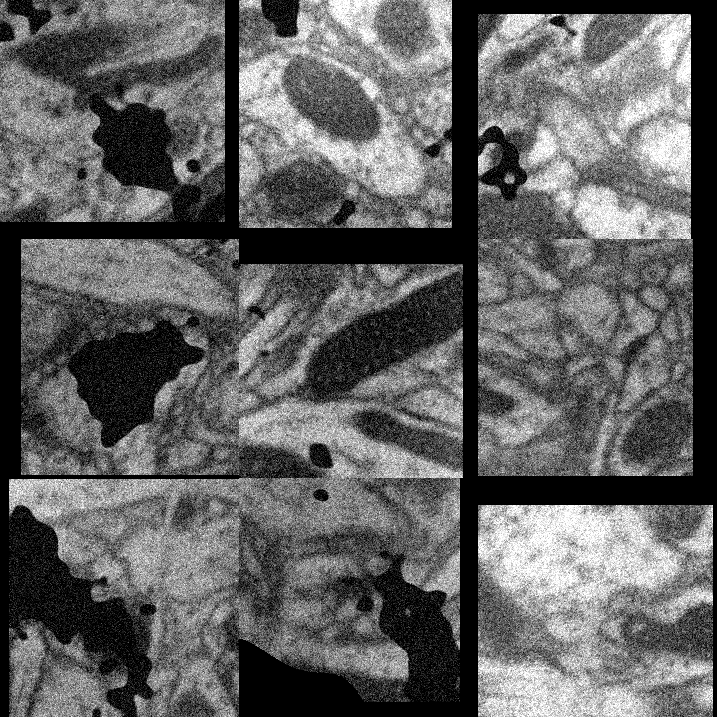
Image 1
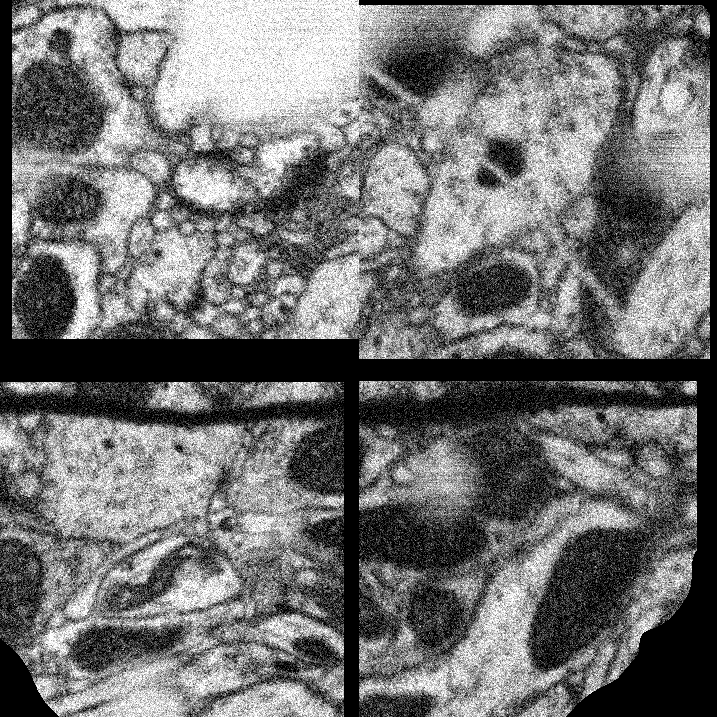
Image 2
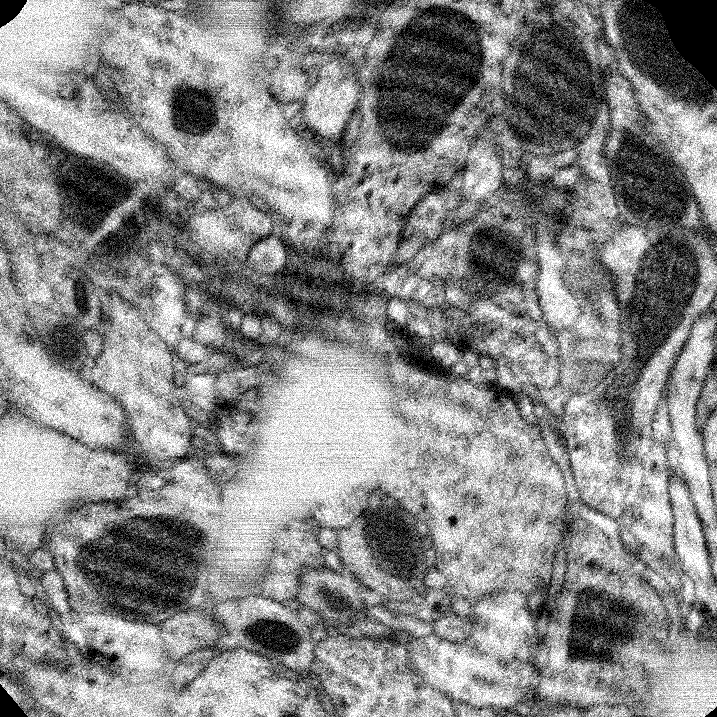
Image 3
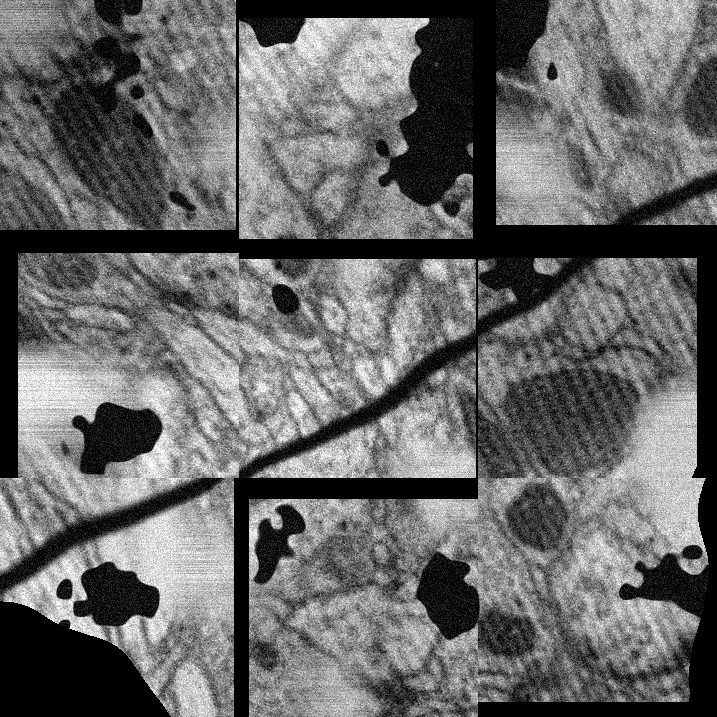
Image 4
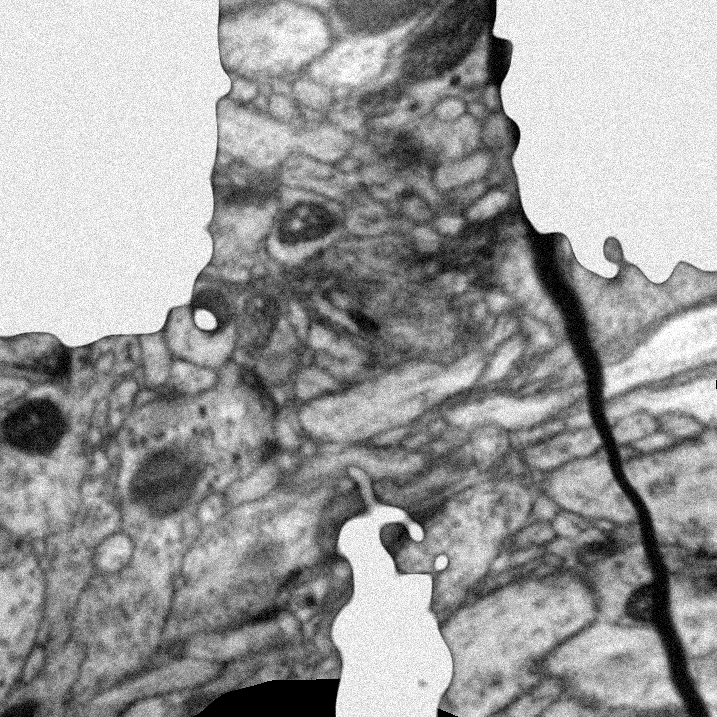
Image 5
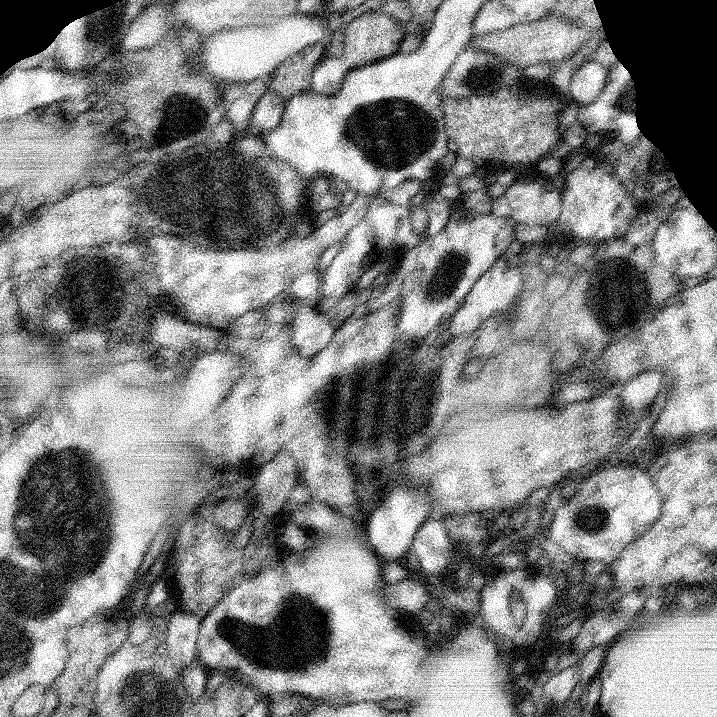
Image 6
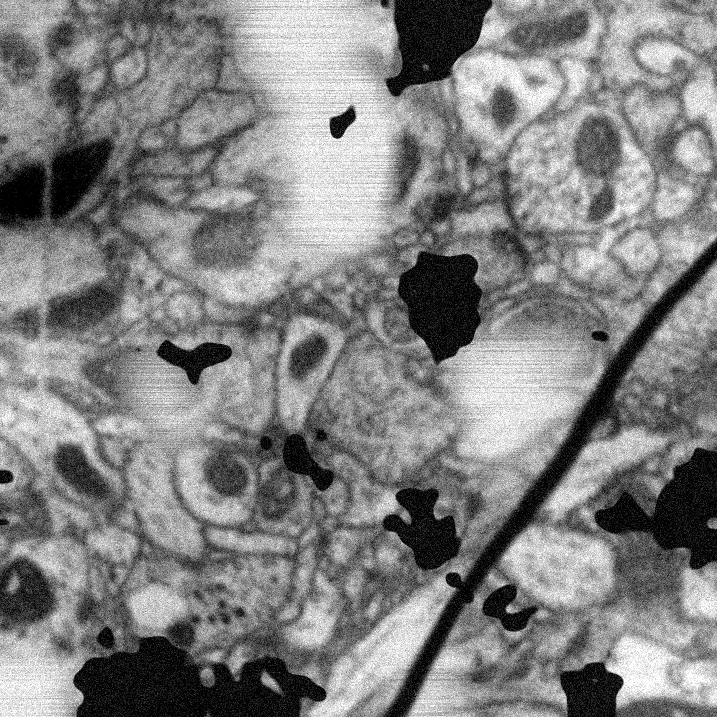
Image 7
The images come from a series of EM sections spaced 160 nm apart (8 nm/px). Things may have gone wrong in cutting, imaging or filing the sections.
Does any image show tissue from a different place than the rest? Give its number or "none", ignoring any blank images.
6

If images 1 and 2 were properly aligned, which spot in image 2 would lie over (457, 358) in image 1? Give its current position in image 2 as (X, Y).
(366, 592)

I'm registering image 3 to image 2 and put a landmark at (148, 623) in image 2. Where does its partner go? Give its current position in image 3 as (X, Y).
(653, 449)

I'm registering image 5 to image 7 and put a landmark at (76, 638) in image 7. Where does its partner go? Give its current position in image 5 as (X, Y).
(68, 474)

